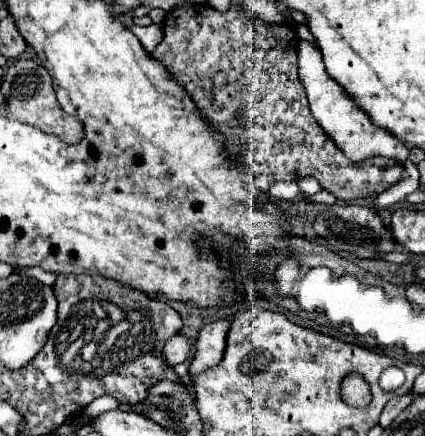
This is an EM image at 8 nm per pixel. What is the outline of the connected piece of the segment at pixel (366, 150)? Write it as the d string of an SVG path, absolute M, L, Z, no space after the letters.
M300 40L297 44L297 58L298 74L305 87L313 117L351 161L365 161L369 157L383 155L383 157L391 157L403 163L409 157L409 147L401 143L391 131L385 131L383 127L375 127L369 115L355 103L355 99L335 79L329 77L323 65L321 51L319 47L315 47L315 43Z

